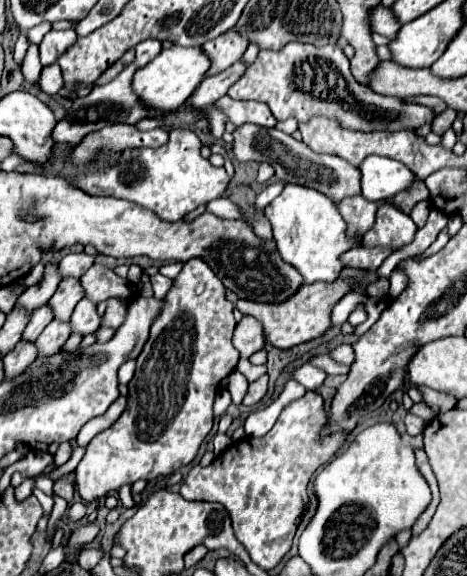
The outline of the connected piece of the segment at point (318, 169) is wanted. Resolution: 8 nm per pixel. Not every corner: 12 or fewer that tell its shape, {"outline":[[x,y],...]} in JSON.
{"outline":[[258,125],[234,131],[238,161],[266,161],[284,183],[334,203],[360,195],[358,169]]}

